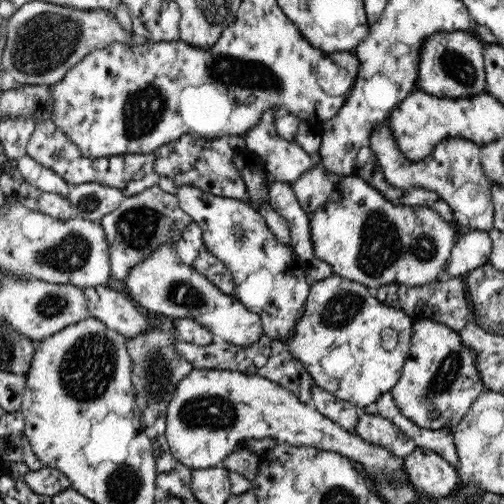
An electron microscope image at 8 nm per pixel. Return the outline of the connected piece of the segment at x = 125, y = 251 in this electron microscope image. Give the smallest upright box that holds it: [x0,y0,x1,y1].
[98,185,194,281]

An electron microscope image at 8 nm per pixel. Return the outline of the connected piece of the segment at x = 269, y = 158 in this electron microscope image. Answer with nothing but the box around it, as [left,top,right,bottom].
[239,106,320,185]

